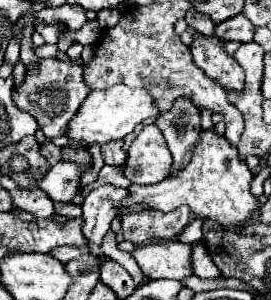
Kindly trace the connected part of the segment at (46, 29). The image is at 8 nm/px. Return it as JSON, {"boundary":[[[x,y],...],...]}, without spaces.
{"boundary":[[[38,23],[36,25],[36,31],[40,35],[44,35],[46,43],[56,43],[58,41],[58,33],[60,33],[60,25],[44,25],[44,23]]]}

